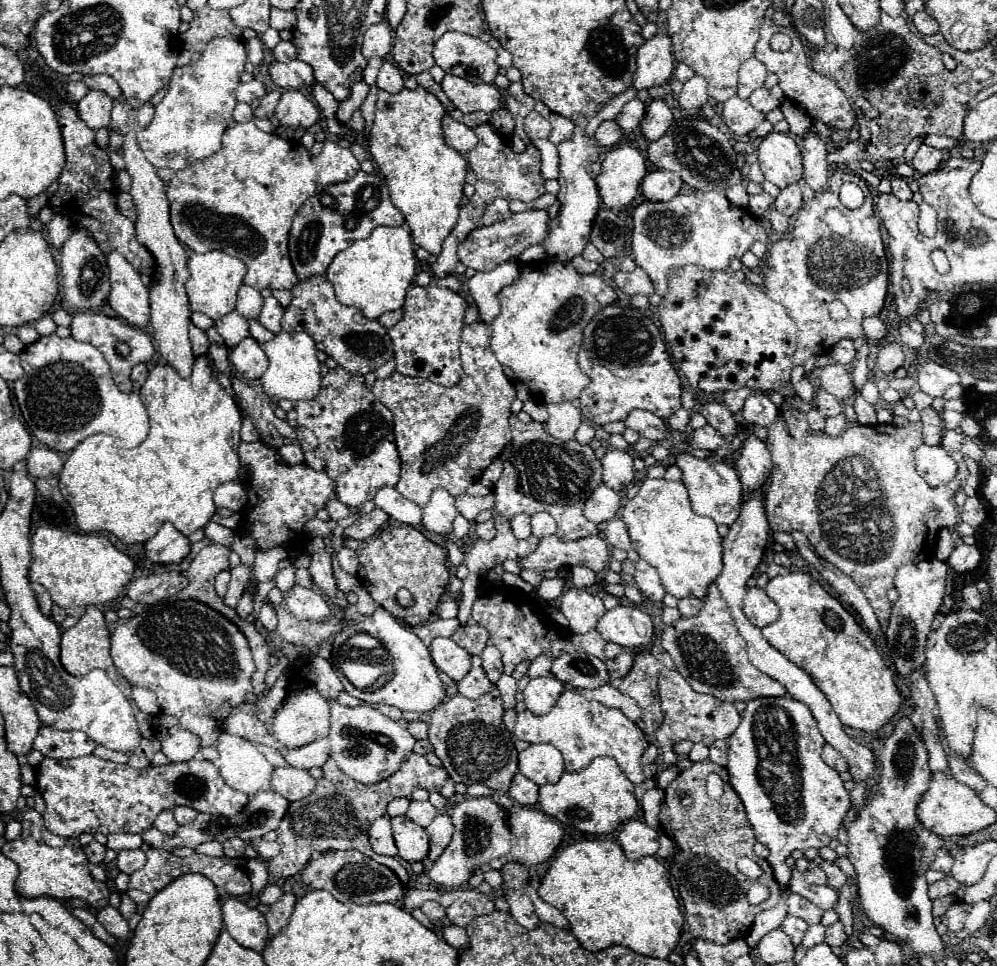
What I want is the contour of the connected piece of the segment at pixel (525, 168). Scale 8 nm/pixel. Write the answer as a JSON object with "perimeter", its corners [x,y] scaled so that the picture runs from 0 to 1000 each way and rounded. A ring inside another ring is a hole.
{"perimeter":[[[483,127],[475,134],[477,142],[479,142],[479,148],[477,152],[467,160],[469,165],[469,173],[477,177],[479,181],[479,189],[475,192],[477,194],[477,200],[469,206],[467,212],[461,214],[461,223],[459,223],[459,229],[453,237],[453,245],[457,245],[459,249],[463,249],[483,227],[483,220],[487,216],[487,212],[491,210],[491,204],[504,204],[504,206],[520,206],[524,210],[534,210],[536,206],[544,204],[548,200],[546,196],[546,183],[544,183],[544,177],[540,175],[540,154],[538,152],[530,152],[530,156],[518,160],[514,158],[510,146],[502,140],[497,140],[497,137],[491,127]]]}

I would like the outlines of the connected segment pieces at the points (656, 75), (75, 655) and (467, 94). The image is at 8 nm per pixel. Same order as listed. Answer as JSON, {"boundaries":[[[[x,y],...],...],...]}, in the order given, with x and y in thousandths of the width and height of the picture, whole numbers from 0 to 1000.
{"boundaries":[[[[658,34],[648,40],[648,45],[640,53],[640,76],[638,90],[652,92],[662,88],[674,80],[676,73],[676,55],[674,55],[674,38],[668,34]]],[[[88,626],[86,635],[78,641],[78,645],[62,655],[62,688],[68,697],[78,699],[78,701],[88,699],[92,693],[104,693],[108,697],[108,701],[116,709],[120,709],[122,715],[130,722],[132,709],[114,690],[114,684],[110,680],[110,661],[108,661],[108,653],[106,653],[106,643],[104,643],[102,633],[96,626]]],[[[447,78],[443,94],[463,117],[493,117],[502,109],[502,94],[495,88],[473,88],[457,78]]]]}

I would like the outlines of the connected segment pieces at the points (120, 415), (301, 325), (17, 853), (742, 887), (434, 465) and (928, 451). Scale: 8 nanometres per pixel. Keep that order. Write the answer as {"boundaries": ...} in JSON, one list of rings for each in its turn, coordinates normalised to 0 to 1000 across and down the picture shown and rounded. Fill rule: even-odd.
{"boundaries":[[[[56,345],[40,349],[20,363],[20,376],[24,390],[14,394],[14,407],[26,440],[40,459],[68,469],[84,452],[100,446],[118,452],[128,463],[136,463],[146,454],[150,434],[138,411],[138,403],[148,386],[144,376],[132,380],[132,407],[122,407],[116,401],[110,378],[100,361],[72,349],[60,351]]],[[[313,285],[305,291],[293,295],[293,312],[285,320],[283,341],[285,343],[307,343],[317,353],[317,361],[325,363],[329,370],[337,372],[351,386],[369,386],[377,384],[387,372],[395,367],[393,351],[389,349],[389,341],[375,330],[367,330],[367,336],[357,332],[359,320],[353,316],[345,316],[337,303],[335,295],[327,285]]],[[[28,837],[22,846],[20,869],[6,872],[1,879],[4,885],[10,887],[20,898],[20,906],[16,910],[16,924],[28,931],[42,929],[42,927],[54,929],[54,931],[80,929],[86,937],[92,937],[96,941],[106,939],[110,935],[110,920],[104,912],[92,910],[92,906],[88,904],[88,898],[86,898],[88,889],[78,869],[52,864],[42,854],[44,852],[40,842],[36,842],[34,837]]],[[[710,786],[702,790],[694,790],[666,817],[666,821],[668,825],[662,837],[662,852],[664,852],[664,862],[668,862],[680,875],[674,902],[694,968],[708,970],[718,976],[728,976],[734,970],[744,970],[752,962],[760,943],[780,935],[784,920],[782,914],[776,910],[770,891],[758,887],[754,881],[758,873],[756,858],[754,854],[750,854],[746,831],[730,811],[730,796]],[[712,800],[722,802],[722,806],[726,808],[726,823],[722,827],[712,827],[708,823],[708,806]],[[686,825],[692,825],[694,833],[686,833],[684,831]],[[742,887],[752,887],[754,891],[762,893],[764,898],[762,912],[774,922],[774,929],[768,935],[758,939],[750,937],[748,920],[754,912],[750,912],[750,908],[746,908],[738,900],[738,891]],[[708,949],[714,951],[712,960],[706,960],[704,955]]],[[[477,332],[473,336],[465,336],[461,347],[463,388],[455,401],[443,401],[425,390],[409,390],[399,384],[393,384],[393,388],[387,392],[377,392],[373,399],[373,407],[395,430],[397,465],[403,477],[401,500],[397,502],[399,510],[421,525],[429,521],[433,508],[439,504],[449,506],[455,514],[463,512],[471,500],[481,496],[489,479],[495,477],[499,469],[514,457],[510,432],[512,432],[512,419],[518,413],[518,405],[516,396],[504,386],[504,378],[497,374],[493,359],[489,357],[491,351],[493,351],[493,339],[489,334]]],[[[923,461],[919,465],[917,475],[919,475],[919,488],[935,504],[949,502],[959,492],[959,477],[943,461]]]]}

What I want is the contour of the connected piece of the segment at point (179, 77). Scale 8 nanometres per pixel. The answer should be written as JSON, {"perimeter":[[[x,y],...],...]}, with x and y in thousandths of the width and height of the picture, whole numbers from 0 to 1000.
{"perimeter":[[[217,38],[209,42],[199,63],[175,73],[169,98],[158,107],[152,127],[136,136],[136,148],[150,171],[179,177],[223,154],[223,138],[233,123],[237,90],[245,67],[245,42],[239,38]]]}

